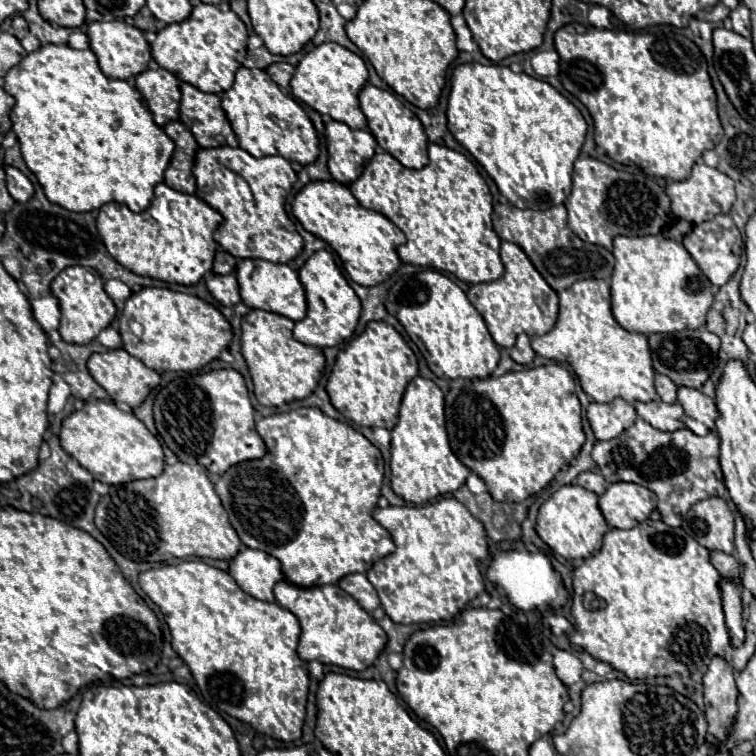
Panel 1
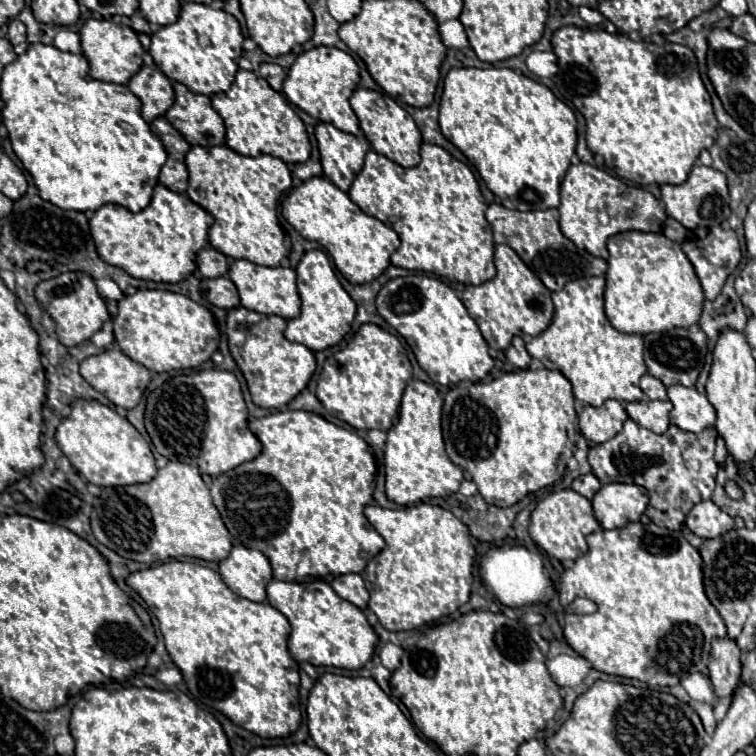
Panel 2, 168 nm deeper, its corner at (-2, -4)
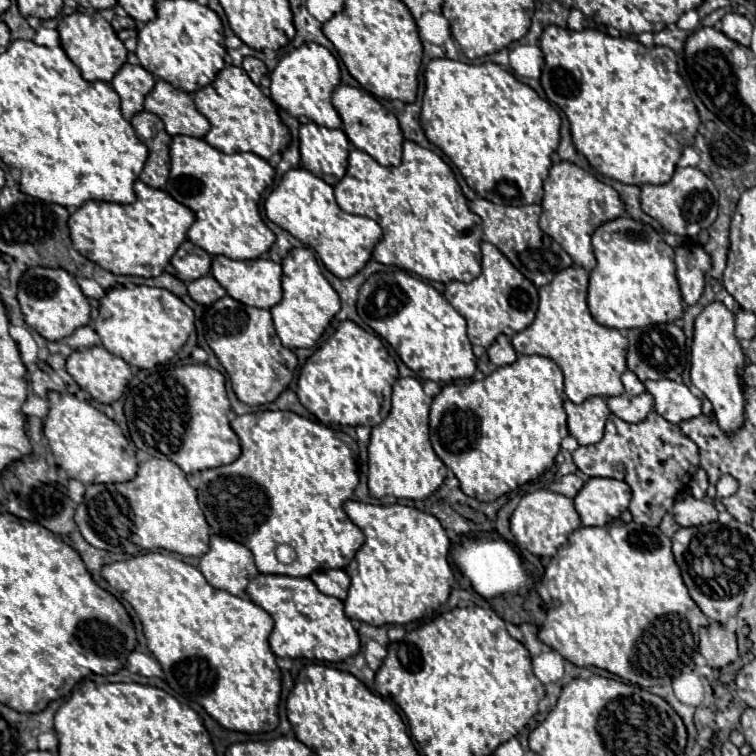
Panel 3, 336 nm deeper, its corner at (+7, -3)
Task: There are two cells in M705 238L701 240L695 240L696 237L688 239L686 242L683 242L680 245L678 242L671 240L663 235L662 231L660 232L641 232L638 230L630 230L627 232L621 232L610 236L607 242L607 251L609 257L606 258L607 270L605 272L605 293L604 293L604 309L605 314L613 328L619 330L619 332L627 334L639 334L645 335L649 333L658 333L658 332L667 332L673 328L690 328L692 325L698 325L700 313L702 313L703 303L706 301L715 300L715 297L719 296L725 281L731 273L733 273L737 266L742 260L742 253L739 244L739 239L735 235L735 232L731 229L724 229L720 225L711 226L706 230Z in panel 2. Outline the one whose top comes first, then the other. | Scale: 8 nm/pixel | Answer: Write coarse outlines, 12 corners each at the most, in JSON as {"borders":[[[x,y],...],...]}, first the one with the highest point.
{"borders":[[[720,225],[682,243],[706,301],[742,260],[739,239]],[[607,242],[604,309],[645,335],[698,325],[703,289],[682,245]]]}

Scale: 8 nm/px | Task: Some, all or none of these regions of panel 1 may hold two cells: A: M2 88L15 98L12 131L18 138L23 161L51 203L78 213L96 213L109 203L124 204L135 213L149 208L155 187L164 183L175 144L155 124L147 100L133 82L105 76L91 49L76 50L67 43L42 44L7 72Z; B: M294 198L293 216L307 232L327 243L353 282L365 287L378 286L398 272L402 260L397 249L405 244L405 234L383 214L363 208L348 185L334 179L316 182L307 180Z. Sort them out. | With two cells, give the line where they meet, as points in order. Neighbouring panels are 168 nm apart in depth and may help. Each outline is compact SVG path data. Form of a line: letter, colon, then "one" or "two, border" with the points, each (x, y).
A: one
B: one

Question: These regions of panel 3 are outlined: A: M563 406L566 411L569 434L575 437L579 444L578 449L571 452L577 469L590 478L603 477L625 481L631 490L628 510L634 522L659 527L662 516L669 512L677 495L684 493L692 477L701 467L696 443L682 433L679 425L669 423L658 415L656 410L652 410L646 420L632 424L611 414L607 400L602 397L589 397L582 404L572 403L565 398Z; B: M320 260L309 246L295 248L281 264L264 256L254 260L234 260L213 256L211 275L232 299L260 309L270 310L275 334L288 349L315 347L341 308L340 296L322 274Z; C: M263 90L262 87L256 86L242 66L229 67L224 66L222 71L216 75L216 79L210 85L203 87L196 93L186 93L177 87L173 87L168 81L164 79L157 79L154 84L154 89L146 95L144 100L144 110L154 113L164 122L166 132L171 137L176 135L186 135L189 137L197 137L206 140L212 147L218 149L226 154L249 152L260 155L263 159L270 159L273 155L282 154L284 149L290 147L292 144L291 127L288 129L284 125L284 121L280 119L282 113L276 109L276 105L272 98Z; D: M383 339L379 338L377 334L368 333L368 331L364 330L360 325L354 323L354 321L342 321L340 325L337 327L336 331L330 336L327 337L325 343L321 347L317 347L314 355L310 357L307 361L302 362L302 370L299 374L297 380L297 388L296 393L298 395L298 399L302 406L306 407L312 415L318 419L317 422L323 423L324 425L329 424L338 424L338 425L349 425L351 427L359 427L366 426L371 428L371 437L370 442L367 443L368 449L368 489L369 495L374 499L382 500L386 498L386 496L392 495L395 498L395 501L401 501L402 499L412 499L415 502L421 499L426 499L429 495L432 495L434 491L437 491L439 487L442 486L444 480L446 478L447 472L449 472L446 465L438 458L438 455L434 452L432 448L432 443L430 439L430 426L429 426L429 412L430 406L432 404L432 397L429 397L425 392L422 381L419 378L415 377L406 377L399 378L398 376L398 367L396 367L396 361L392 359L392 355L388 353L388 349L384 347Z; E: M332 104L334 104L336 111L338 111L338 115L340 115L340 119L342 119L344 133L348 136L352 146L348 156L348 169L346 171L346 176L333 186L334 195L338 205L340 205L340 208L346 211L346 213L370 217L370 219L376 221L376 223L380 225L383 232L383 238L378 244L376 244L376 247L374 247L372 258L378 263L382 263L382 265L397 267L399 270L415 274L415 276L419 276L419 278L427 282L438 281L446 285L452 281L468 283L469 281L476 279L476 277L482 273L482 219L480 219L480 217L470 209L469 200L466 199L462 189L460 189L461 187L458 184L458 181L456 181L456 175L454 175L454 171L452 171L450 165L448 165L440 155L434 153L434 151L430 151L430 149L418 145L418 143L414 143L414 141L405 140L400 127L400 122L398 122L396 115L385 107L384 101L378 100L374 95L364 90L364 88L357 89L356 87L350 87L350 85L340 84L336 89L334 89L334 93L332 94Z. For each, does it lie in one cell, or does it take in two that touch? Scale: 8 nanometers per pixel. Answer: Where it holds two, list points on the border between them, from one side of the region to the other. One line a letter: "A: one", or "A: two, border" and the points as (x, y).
A: two, border (611, 414), (605, 420), (601, 438), (594, 444), (579, 446)
B: two, border (281, 264), (282, 296), (270, 309)
C: two, border (193, 94), (192, 98), (197, 110), (210, 125), (202, 137)
D: two, border (399, 378), (393, 383), (390, 407), (387, 413), (381, 422), (371, 428)
E: two, border (405, 140), (402, 144), (401, 162), (396, 165), (381, 164), (367, 152), (352, 147)

